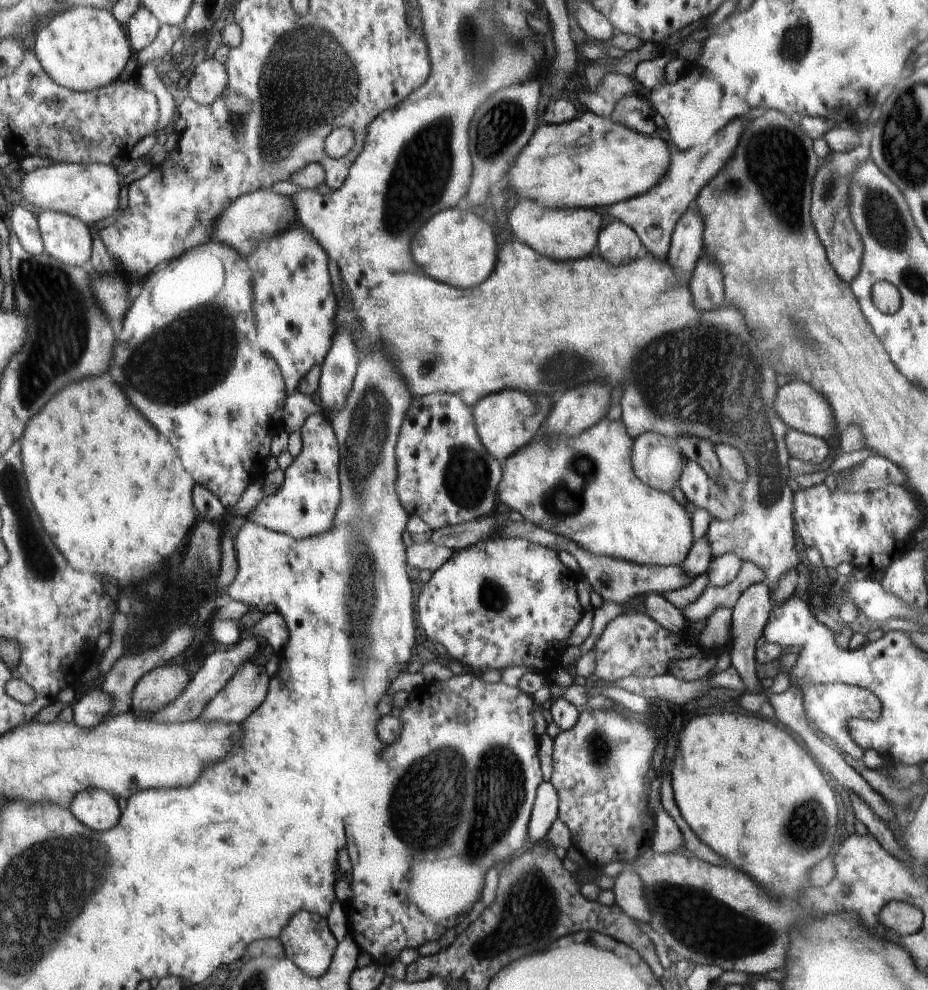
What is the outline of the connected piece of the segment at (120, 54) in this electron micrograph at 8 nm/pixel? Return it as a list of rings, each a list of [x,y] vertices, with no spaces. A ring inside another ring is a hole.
[[[70,7],[42,23],[35,32],[34,54],[57,85],[88,92],[114,82],[130,60],[130,45],[112,12],[92,7]]]

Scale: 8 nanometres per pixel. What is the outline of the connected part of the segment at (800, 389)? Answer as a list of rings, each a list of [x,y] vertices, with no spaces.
[[[785,382],[777,388],[773,407],[788,429],[824,440],[836,433],[828,401],[808,383]]]

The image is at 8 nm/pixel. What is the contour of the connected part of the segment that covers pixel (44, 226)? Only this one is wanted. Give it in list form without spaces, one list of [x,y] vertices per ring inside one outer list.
[[[44,209],[37,217],[44,253],[65,265],[86,267],[94,252],[93,236],[78,217]]]

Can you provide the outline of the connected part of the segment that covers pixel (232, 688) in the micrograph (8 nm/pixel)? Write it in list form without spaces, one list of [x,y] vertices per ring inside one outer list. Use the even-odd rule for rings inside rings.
[[[248,660],[205,706],[200,719],[217,720],[243,726],[243,722],[263,702],[269,691],[269,680],[264,667]]]

